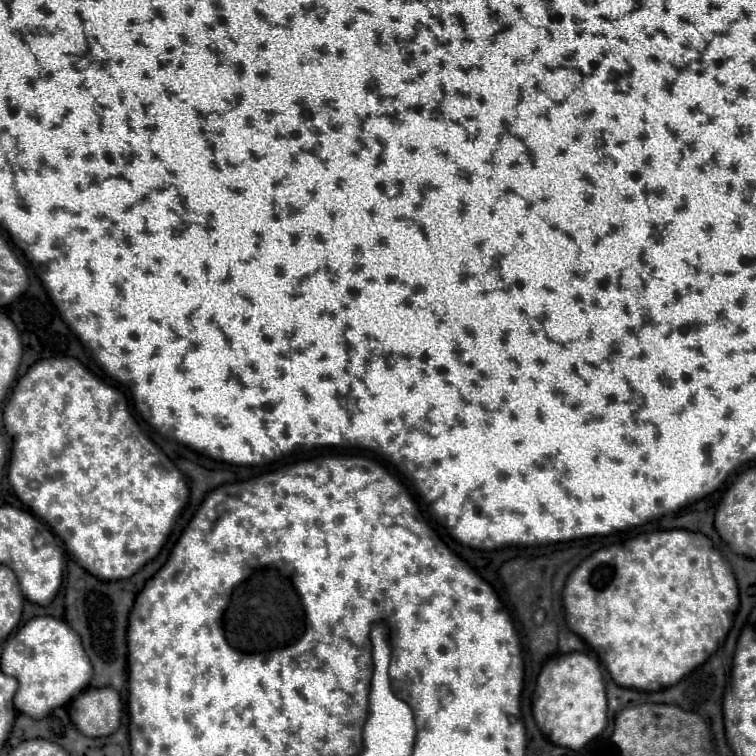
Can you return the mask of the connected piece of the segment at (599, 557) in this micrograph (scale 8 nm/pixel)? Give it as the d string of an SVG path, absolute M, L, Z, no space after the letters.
M656 530L588 556L564 586L566 624L600 656L612 680L624 688L656 692L680 682L726 638L738 610L738 586L730 564L702 532Z

